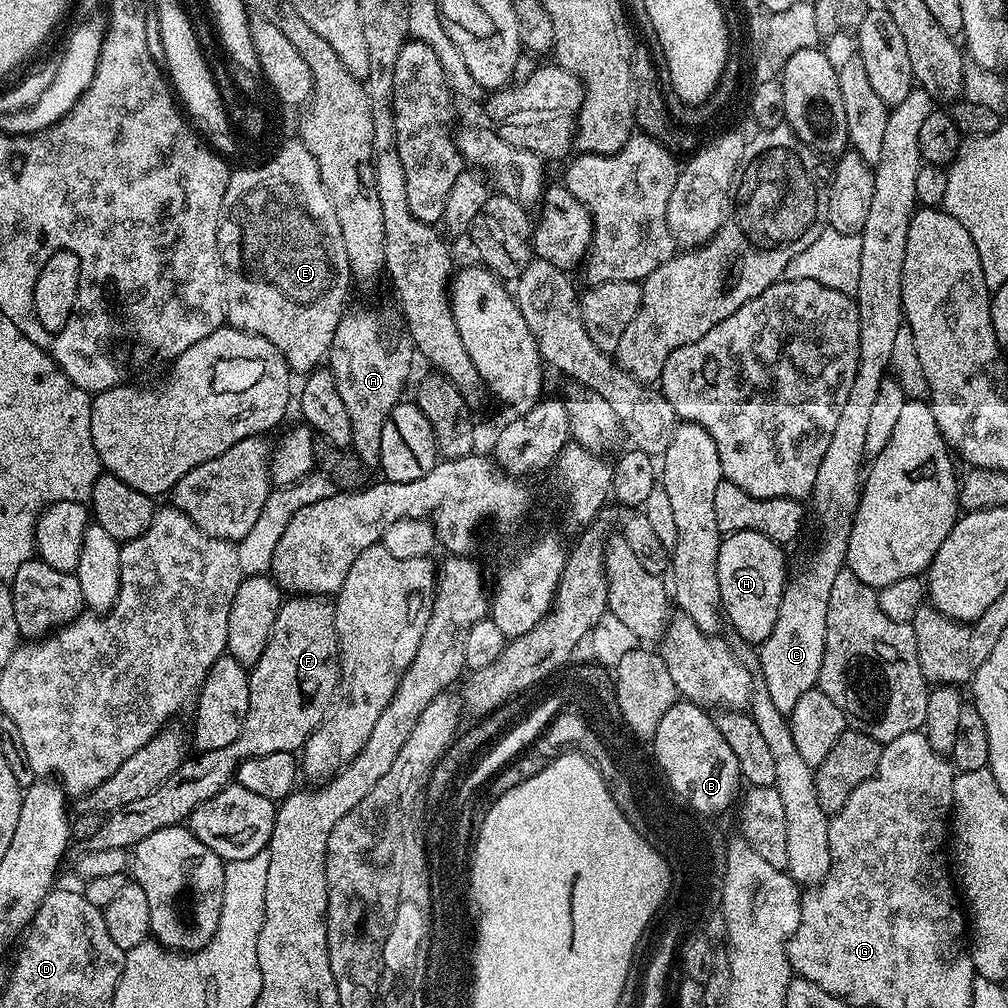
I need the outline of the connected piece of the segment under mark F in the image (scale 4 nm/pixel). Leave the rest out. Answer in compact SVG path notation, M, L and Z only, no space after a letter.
M293 595L281 603L278 618L274 618L274 626L270 630L270 642L266 642L266 650L262 650L262 658L251 665L248 673L250 686L250 706L246 710L246 722L242 722L242 734L230 742L230 746L222 746L222 750L210 750L189 755L188 759L154 790L154 794L146 794L146 798L138 798L134 802L126 802L126 806L115 808L107 813L102 830L94 834L94 838L83 841L84 852L94 850L135 849L142 838L150 838L158 830L166 830L166 826L183 825L189 814L202 802L214 798L227 784L233 783L236 770L244 760L266 754L279 752L299 753L310 738L315 728L320 727L333 707L332 695L337 695L341 687L340 678L340 643L336 633L336 609L331 599L322 596Z

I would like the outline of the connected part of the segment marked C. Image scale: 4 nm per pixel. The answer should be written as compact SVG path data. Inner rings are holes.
M919 86L913 87L910 94L906 94L906 98L902 98L902 102L898 102L888 113L888 121L886 122L886 131L882 137L882 154L878 154L878 162L874 165L872 177L874 178L874 198L870 198L870 214L866 214L866 222L862 226L862 230L858 235L862 238L862 262L858 269L858 290L854 297L856 301L856 309L858 310L858 322L860 323L860 333L858 334L858 370L854 374L854 386L850 386L850 394L846 394L846 402L842 406L842 414L838 414L838 422L836 423L834 434L830 438L830 447L827 448L825 456L822 458L822 466L818 466L818 478L812 487L810 503L816 507L816 520L820 523L820 541L816 544L816 549L812 552L812 557L801 566L797 572L787 581L784 589L784 597L782 598L782 606L778 610L778 622L774 622L774 630L770 634L770 638L766 638L766 642L759 645L758 655L760 658L760 667L758 676L762 679L762 686L770 694L770 698L774 702L774 706L778 706L778 710L785 714L791 714L794 706L798 703L798 698L802 698L802 694L806 694L806 690L817 687L820 671L822 670L822 654L826 646L826 606L830 602L830 590L834 586L834 578L838 578L838 574L845 571L846 568L846 550L848 549L848 539L850 538L850 530L852 529L852 519L856 513L856 507L860 504L860 489L862 487L862 468L860 472L860 463L865 463L866 453L866 430L868 429L868 419L872 412L873 403L878 395L878 386L882 386L882 382L886 378L889 371L888 362L890 360L890 350L894 348L894 338L898 336L898 330L904 321L904 307L902 306L902 262L906 258L906 234L910 228L910 218L912 213L916 211L918 205L916 195L914 194L914 182L918 178L918 170L922 163L920 155L920 147L918 146L918 133L922 131L922 125L925 124L926 118L930 118L930 114L934 110L934 101L932 96L925 88Z

